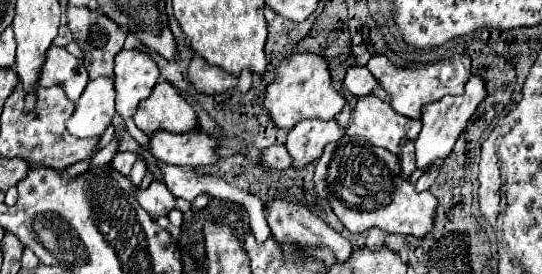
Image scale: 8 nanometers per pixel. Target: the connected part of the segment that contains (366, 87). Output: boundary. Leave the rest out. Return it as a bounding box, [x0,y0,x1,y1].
[345,66,381,96]

